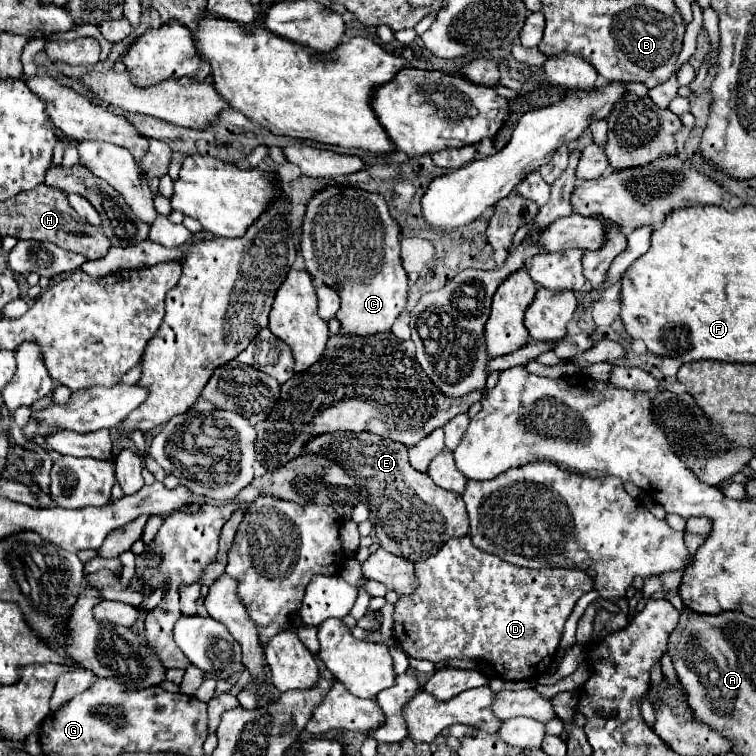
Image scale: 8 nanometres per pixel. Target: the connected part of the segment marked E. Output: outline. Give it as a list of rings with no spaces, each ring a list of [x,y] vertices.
[[[344,431],[330,433],[330,435],[316,435],[304,445],[300,455],[296,455],[294,459],[290,459],[286,465],[278,467],[276,471],[268,471],[266,475],[256,477],[252,481],[252,487],[260,489],[264,493],[272,493],[286,501],[294,501],[294,503],[334,505],[336,511],[340,511],[340,515],[344,519],[350,517],[352,505],[356,505],[360,501],[360,487],[362,487],[362,503],[366,503],[368,507],[374,507],[370,503],[382,503],[382,513],[370,509],[370,521],[374,525],[374,533],[376,533],[378,541],[382,539],[382,547],[388,553],[400,555],[412,563],[416,563],[420,559],[428,559],[448,539],[464,537],[468,533],[468,513],[466,513],[462,495],[442,489],[440,485],[434,483],[434,479],[428,473],[416,471],[408,463],[408,449],[402,443],[384,439],[384,437],[368,433],[368,431],[350,433],[350,435]]]

